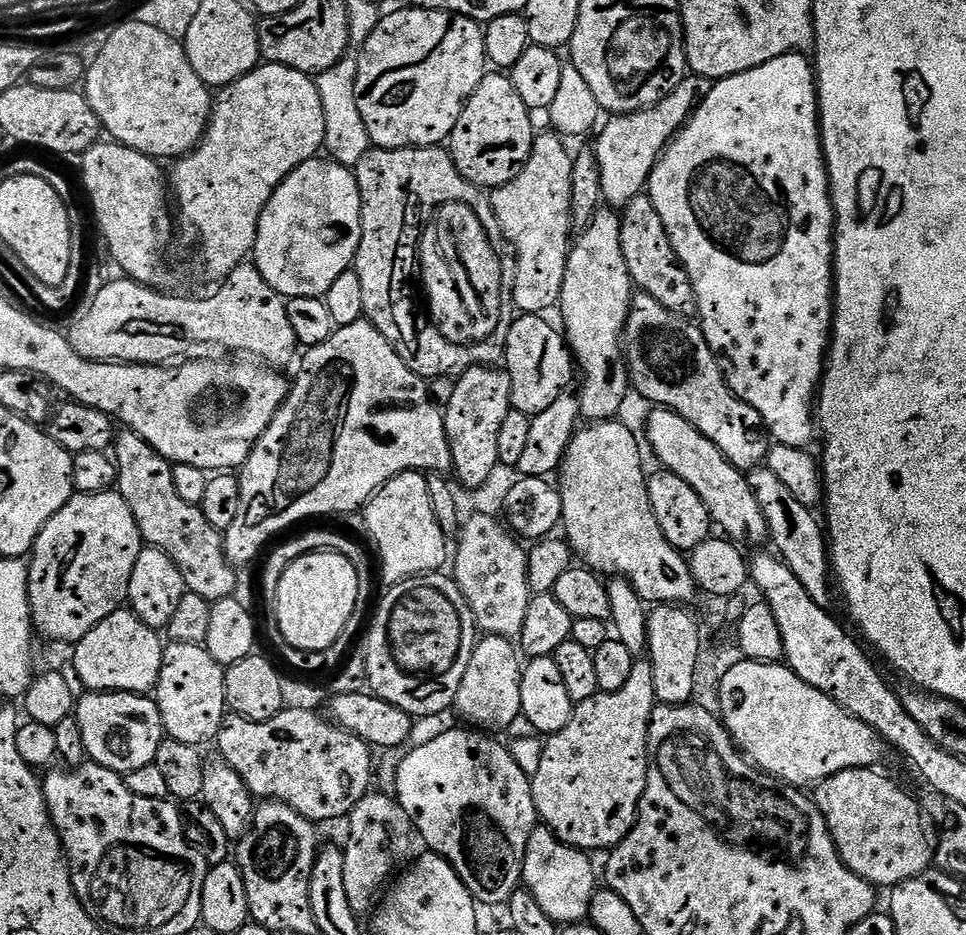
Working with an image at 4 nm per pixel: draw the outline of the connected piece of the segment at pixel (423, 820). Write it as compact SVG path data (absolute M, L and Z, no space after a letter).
M467 727L452 728L449 732L440 732L433 740L428 740L425 744L420 744L416 749L408 750L402 759L402 764L398 767L396 778L395 797L400 801L402 810L406 810L406 814L410 814L412 819L412 827L422 839L428 843L427 847L435 852L438 856L443 856L445 860L450 862L452 869L462 878L462 882L470 890L473 900L484 904L500 904L507 905L512 899L512 895L517 892L522 884L522 873L524 870L524 859L526 858L526 850L530 842L530 834L538 826L538 817L536 815L536 807L534 806L534 798L532 797L532 782L530 777L523 772L517 762L511 756L509 749L498 741L491 740L491 735L485 734L480 730L469 730Z

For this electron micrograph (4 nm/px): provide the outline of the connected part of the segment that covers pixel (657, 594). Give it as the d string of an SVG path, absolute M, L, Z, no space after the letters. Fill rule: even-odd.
M613 418L589 423L572 437L558 473L563 535L587 567L600 574L606 572L610 578L624 577L645 605L687 605L687 600L698 596L691 563L662 534L650 506L640 444L618 421Z

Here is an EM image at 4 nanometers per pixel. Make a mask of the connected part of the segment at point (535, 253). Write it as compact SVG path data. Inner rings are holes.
M547 131L533 139L532 153L518 178L495 189L490 196L494 220L516 247L516 289L512 296L524 314L544 314L547 308L555 309L559 305L570 237L574 232L570 188L573 153L568 152L564 145L567 143L555 131Z

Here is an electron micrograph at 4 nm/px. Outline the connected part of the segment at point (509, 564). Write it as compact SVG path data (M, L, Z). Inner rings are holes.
M472 516L469 520L467 517L458 533L458 539L460 541L454 544L454 564L456 560L454 579L474 614L477 629L489 636L519 637L526 622L526 610L533 598L528 577L529 549L503 523L500 525L492 516Z

